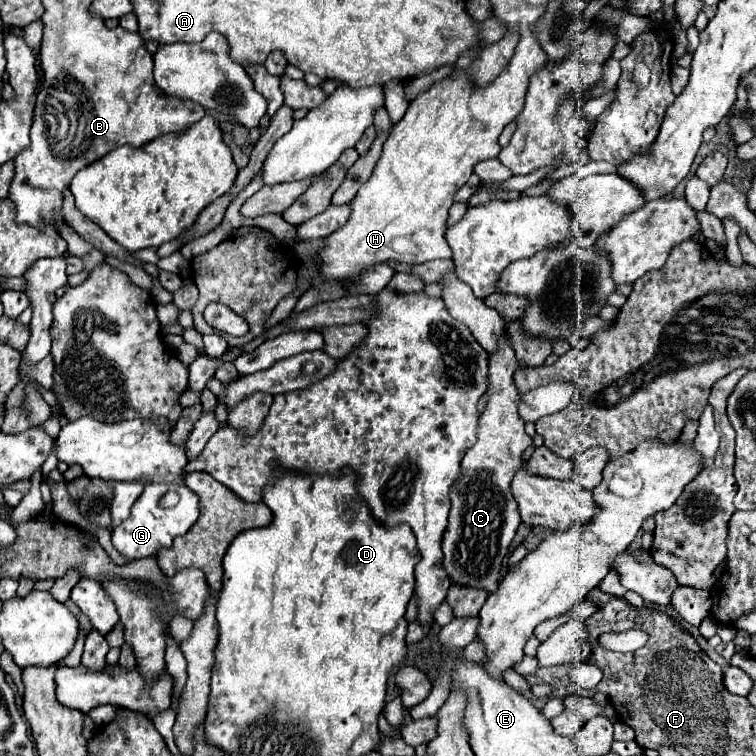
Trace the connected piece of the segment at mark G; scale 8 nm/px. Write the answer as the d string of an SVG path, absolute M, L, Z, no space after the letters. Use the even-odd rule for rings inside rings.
M147 484L143 494L137 498L137 502L131 508L131 516L127 520L121 522L121 526L117 526L113 530L113 546L127 558L147 558L147 556L155 556L159 548L167 548L171 546L175 536L183 536L199 518L199 496L195 492L191 492L185 484L179 490L181 500L171 506L171 508L161 508L159 500L165 496L169 488L165 488L165 484Z

